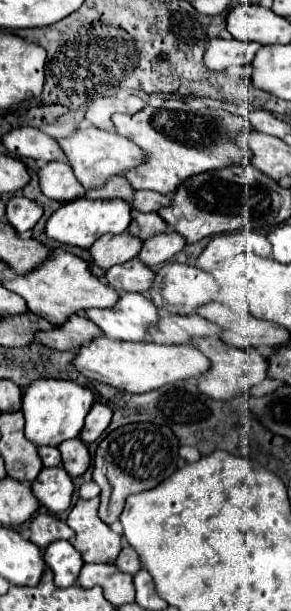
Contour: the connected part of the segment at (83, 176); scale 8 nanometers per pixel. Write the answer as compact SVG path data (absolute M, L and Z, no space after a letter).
M80 125L70 137L58 139L58 145L62 147L68 165L74 169L76 179L86 189L94 189L98 185L104 185L104 181L112 175L120 175L128 169L134 169L142 161L142 149L138 149L132 141L126 141L126 137L118 133L106 133L100 131L94 125Z

